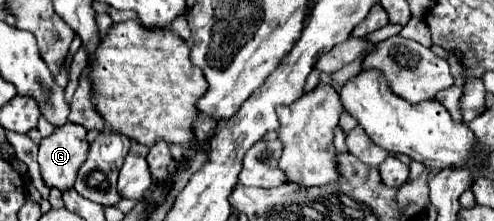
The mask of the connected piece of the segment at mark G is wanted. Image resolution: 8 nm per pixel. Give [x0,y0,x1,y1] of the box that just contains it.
[38,123,88,191]

